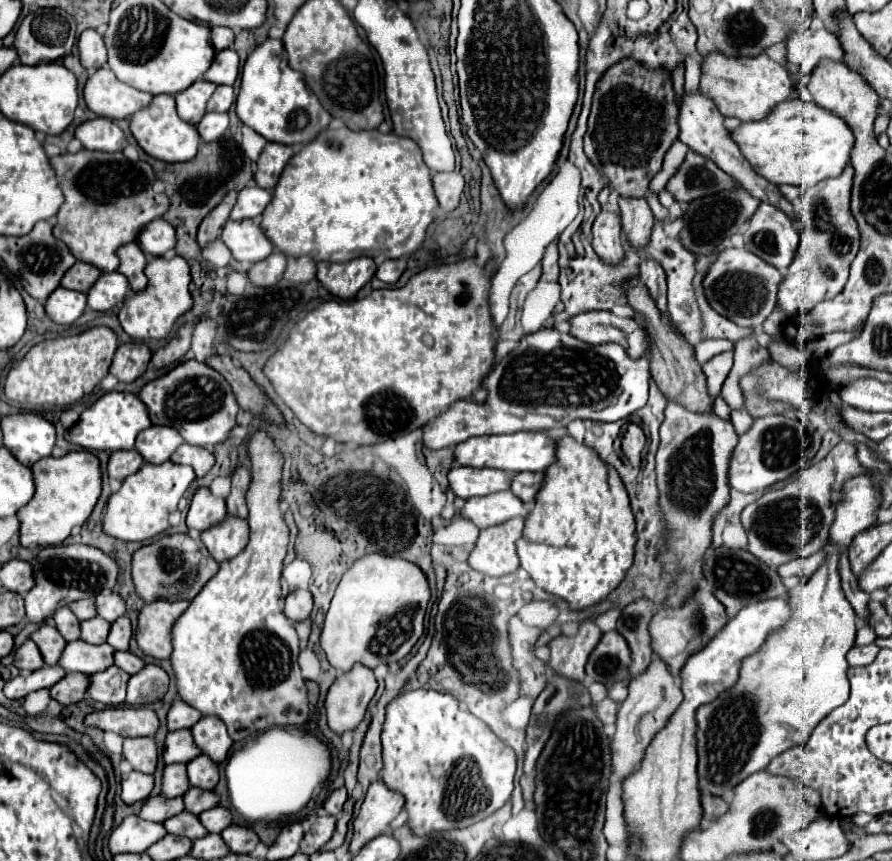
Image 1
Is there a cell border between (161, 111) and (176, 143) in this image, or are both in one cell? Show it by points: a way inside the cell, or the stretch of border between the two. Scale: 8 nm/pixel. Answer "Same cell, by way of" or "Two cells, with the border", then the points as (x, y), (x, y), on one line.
Same cell, by way of (163, 140)

